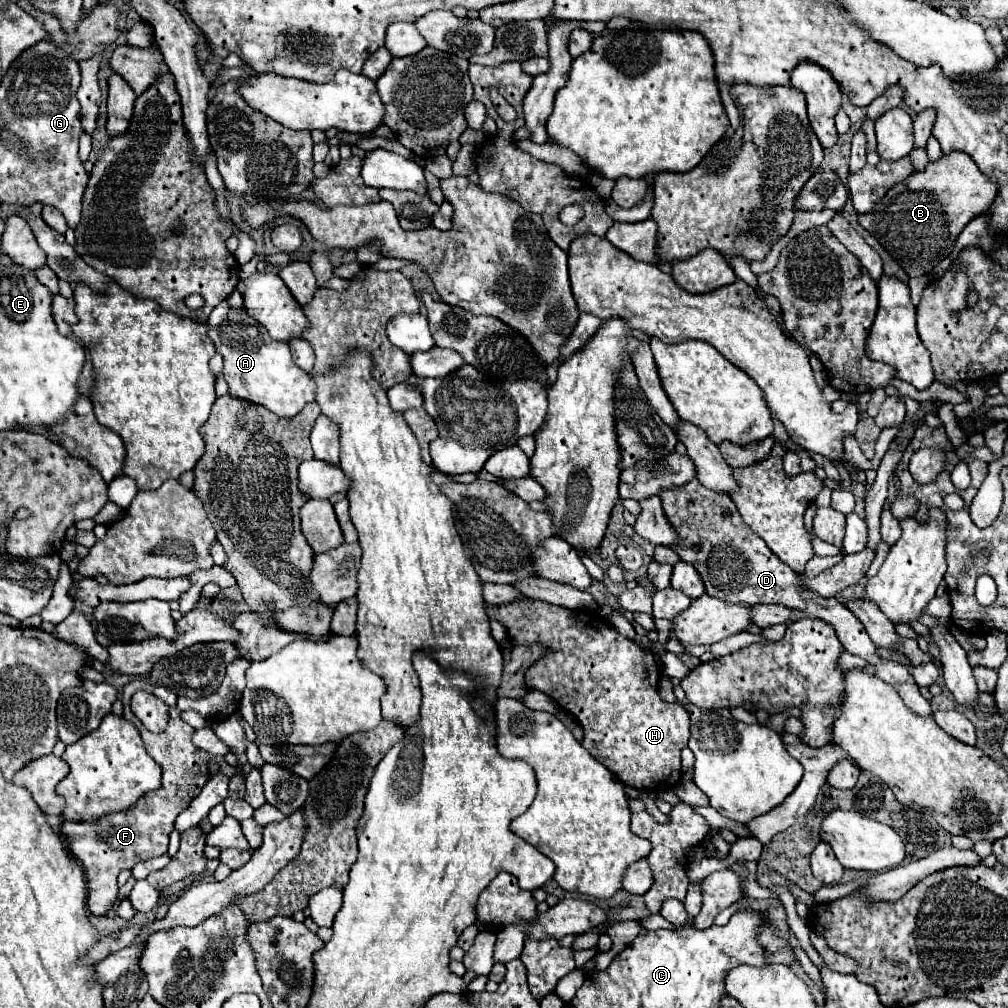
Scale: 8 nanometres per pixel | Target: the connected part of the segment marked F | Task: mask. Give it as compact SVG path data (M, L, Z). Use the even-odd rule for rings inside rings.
M136 678L124 686L122 704L124 704L124 718L132 720L138 726L148 754L162 768L162 786L160 786L160 790L144 794L132 808L128 808L124 812L114 812L104 818L94 818L92 822L74 822L74 820L60 818L62 842L68 848L68 852L84 868L84 876L88 882L88 910L94 916L104 916L106 910L116 900L116 896L118 896L116 878L122 870L134 868L134 864L138 864L142 860L150 860L150 858L156 858L156 856L162 856L168 852L168 838L174 828L176 816L188 808L190 800L200 794L202 786L212 776L208 770L208 764L216 762L220 766L220 772L226 774L228 778L232 778L236 774L236 770L232 770L232 766L226 764L224 756L212 756L192 744L192 736L196 730L180 718L180 710L176 708L176 694L172 694L172 690L168 690L168 686L160 686L160 682L148 682L148 678ZM136 690L148 690L170 706L170 722L166 726L166 732L152 734L132 714L130 696Z

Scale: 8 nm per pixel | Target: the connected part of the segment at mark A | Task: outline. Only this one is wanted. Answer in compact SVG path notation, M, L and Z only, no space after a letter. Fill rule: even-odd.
M232 308L220 326L210 328L210 338L216 352L224 358L224 380L228 384L228 394L266 406L280 418L294 418L308 402L314 402L314 378L296 366L288 344L272 340L270 334L244 310Z

